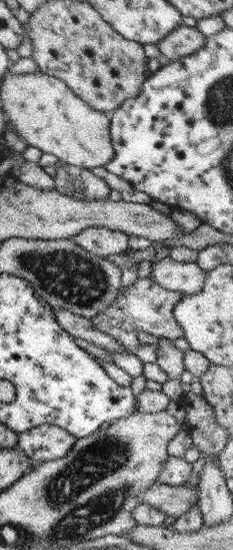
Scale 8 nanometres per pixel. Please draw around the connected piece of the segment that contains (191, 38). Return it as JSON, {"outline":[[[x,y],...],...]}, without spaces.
{"outline":[[[180,25],[158,43],[161,58],[164,61],[171,62],[190,56],[203,48],[207,39],[201,34],[201,30],[196,27],[188,28],[187,26]]]}

